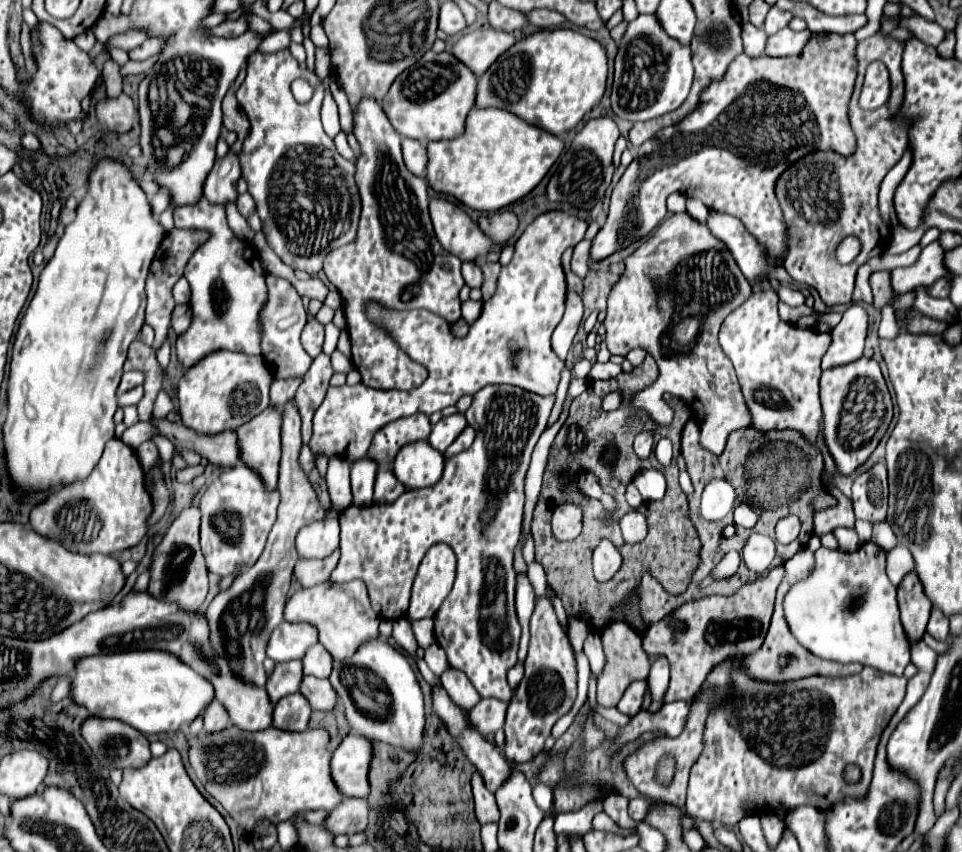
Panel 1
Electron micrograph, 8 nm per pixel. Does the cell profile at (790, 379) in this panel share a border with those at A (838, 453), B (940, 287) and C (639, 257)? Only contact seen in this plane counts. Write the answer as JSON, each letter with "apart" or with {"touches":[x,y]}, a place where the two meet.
{"A":{"touches":[820,400]},"B":"apart","C":{"touches":[731,360]}}

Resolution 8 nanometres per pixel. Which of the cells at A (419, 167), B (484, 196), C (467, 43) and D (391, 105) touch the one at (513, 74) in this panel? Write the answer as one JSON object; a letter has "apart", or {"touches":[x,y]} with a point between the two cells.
{"A":"apart","B":{"touches":[521,118]},"C":{"touches":[498,58]},"D":{"touches":[476,92]}}

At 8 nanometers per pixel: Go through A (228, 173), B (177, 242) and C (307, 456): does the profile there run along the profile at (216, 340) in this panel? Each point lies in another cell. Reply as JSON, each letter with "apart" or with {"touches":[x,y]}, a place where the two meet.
{"A":{"touches":[212,203]},"B":{"touches":[198,244]},"C":"apart"}

